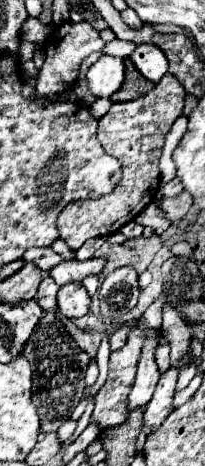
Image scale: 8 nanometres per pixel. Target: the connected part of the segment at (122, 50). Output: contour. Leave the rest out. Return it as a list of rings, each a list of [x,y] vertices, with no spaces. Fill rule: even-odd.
[[[113,39],[113,41],[109,41],[109,43],[105,45],[103,53],[107,53],[107,55],[117,55],[117,57],[129,57],[129,55],[133,53],[133,49],[135,49],[135,43],[131,43],[131,41]]]

